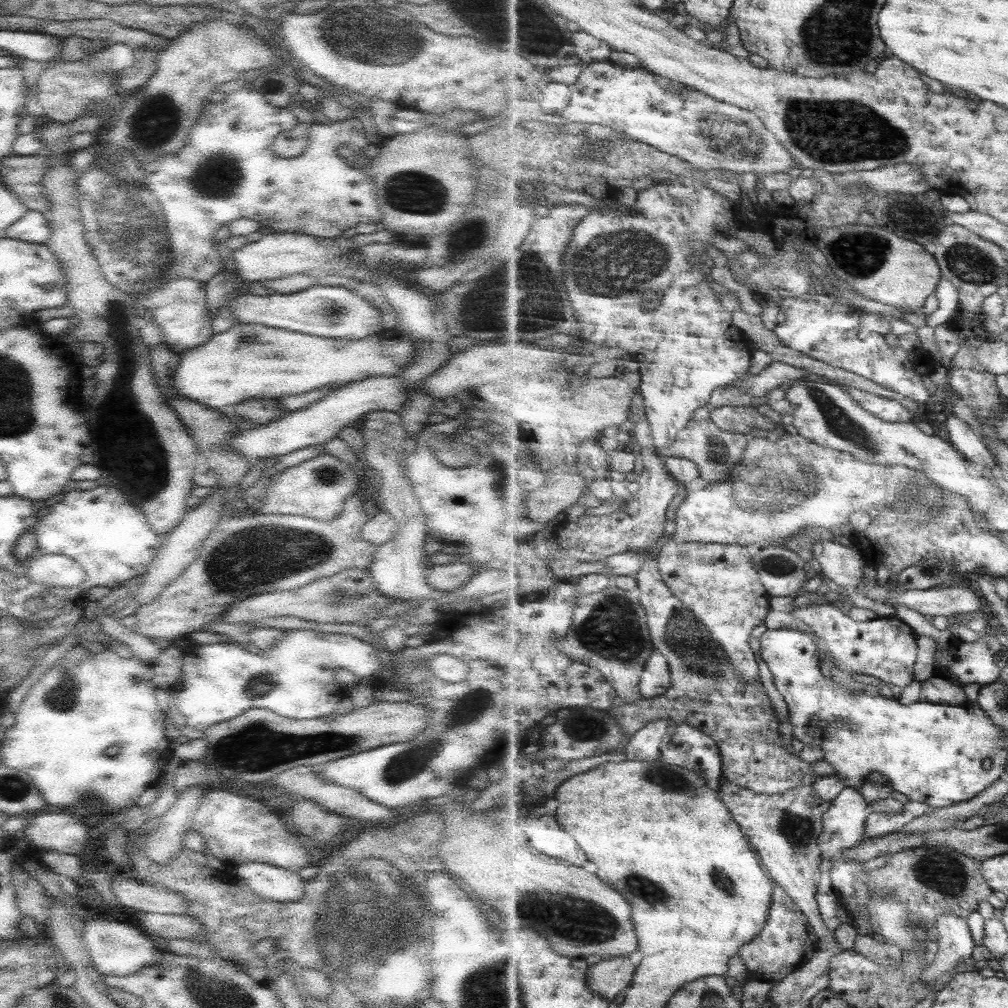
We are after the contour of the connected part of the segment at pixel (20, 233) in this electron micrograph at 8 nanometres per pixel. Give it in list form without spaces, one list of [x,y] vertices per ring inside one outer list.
[[[28,211],[20,220],[7,228],[4,237],[25,242],[45,243],[51,236],[49,223],[43,213]]]

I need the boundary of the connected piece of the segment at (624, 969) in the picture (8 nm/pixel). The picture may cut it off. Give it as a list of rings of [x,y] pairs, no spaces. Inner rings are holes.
[[[614,956],[592,965],[587,972],[587,980],[596,993],[611,1002],[621,990],[627,990],[632,985],[637,968],[637,956]]]

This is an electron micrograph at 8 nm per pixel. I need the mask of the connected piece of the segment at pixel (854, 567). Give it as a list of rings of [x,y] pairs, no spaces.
[[[836,540],[817,542],[814,558],[820,563],[822,573],[833,580],[842,593],[857,590],[864,581],[866,560],[854,543],[847,547]]]

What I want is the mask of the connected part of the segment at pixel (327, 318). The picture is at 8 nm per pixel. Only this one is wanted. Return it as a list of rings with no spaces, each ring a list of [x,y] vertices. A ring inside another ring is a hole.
[[[311,286],[300,292],[259,296],[248,292],[229,299],[236,323],[262,324],[315,335],[322,339],[359,340],[377,334],[383,325],[379,309],[343,286]]]

